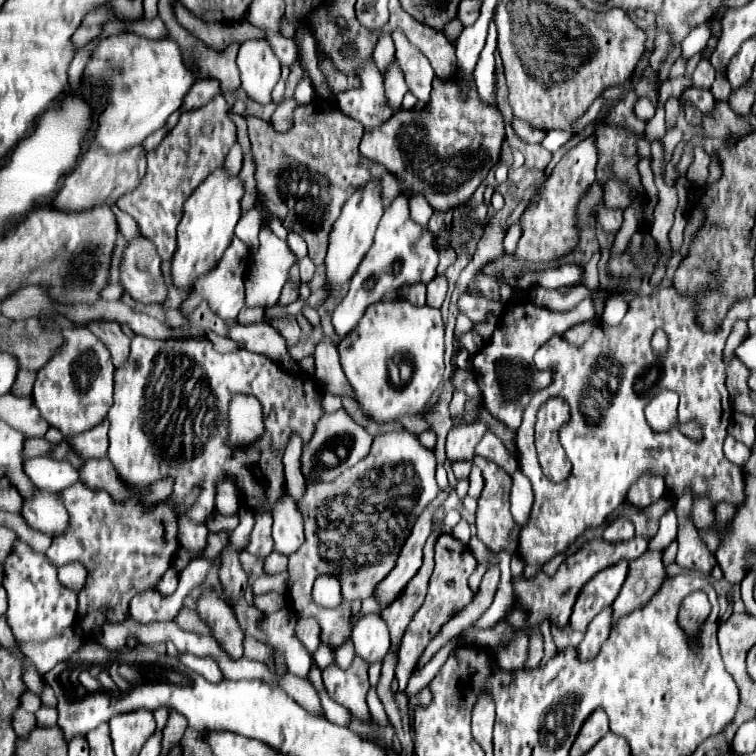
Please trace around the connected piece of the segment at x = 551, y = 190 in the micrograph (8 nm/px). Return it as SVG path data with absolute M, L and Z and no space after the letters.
M590 135L582 139L576 147L572 147L560 163L552 169L548 175L544 187L542 187L542 197L536 205L528 207L522 215L522 237L518 241L516 255L522 259L530 261L550 261L558 259L566 253L570 253L576 247L578 241L578 229L576 229L576 219L574 211L578 205L578 199L586 191L586 187L596 179L596 165L598 165L600 151L596 147L596 137Z

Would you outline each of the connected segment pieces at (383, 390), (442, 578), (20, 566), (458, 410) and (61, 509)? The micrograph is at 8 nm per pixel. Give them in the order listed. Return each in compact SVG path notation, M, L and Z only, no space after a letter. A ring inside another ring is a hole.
M384 299L380 303L374 303L366 309L358 327L340 341L338 351L340 361L344 361L344 373L358 395L358 405L368 417L378 423L386 423L396 421L406 413L420 413L444 379L444 321L440 309L428 305L416 307L406 299ZM394 359L398 359L402 373L400 383L394 383L390 375L390 365Z
M440 535L436 541L436 567L434 573L430 577L428 583L428 593L426 599L422 603L422 607L414 613L410 625L406 627L406 633L402 637L400 643L400 651L398 651L398 667L396 667L396 679L400 683L400 691L406 689L408 677L412 673L412 669L416 667L420 655L424 653L426 645L436 637L436 633L442 629L442 625L458 611L462 611L470 601L472 601L472 589L468 585L468 577L474 573L474 569L478 567L478 561L474 559L472 551L458 541L452 535Z
M16 541L14 551L4 561L4 589L8 593L6 621L16 637L16 641L46 643L60 637L76 617L76 593L62 585L56 577L56 567L46 561L44 553L30 549L26 543Z
M456 391L450 401L450 415L452 415L454 425L464 423L464 403L466 403L466 395L462 391Z
M36 489L34 497L26 499L22 515L30 527L52 537L62 535L70 523L70 515L62 501L58 501L58 495L44 489Z

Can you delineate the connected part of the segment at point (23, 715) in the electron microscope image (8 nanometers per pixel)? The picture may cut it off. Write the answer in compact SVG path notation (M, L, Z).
M18 709L18 713L14 715L12 725L14 725L14 731L16 731L18 737L26 737L36 727L36 717L26 713L24 709Z

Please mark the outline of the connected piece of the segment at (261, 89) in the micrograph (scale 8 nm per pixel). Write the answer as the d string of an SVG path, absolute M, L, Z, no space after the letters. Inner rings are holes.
M264 39L244 41L238 51L238 69L242 89L260 105L272 103L272 89L280 79L280 61Z

